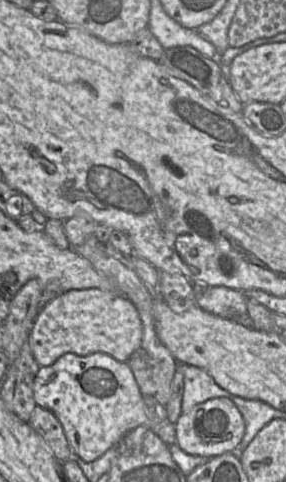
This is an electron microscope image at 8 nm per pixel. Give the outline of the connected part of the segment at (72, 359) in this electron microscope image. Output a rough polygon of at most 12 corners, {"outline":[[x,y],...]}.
{"outline":[[62,355],[40,367],[33,396],[63,427],[73,456],[101,457],[150,428],[127,362]]}

